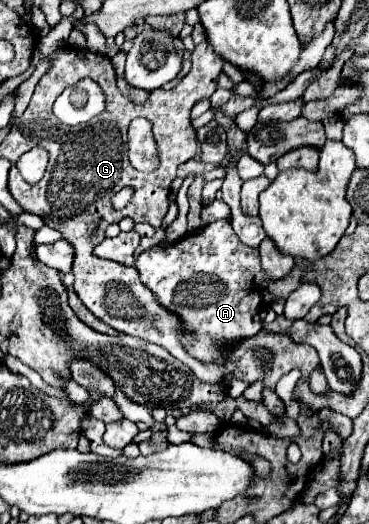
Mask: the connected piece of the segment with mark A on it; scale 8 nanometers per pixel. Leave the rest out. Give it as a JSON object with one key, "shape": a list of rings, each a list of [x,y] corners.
{"shape":[[[218,220],[198,232],[186,234],[168,248],[152,246],[144,250],[137,257],[135,267],[142,282],[158,296],[158,302],[182,318],[184,328],[190,332],[190,340],[184,342],[184,348],[202,362],[222,362],[232,342],[252,336],[262,328],[254,322],[258,306],[262,310],[278,298],[288,298],[302,284],[304,274],[312,270],[312,262],[306,262],[306,258],[296,258],[294,262],[290,278],[270,282],[270,288],[264,288],[254,276],[262,274],[258,248],[242,244],[230,220]]]}

